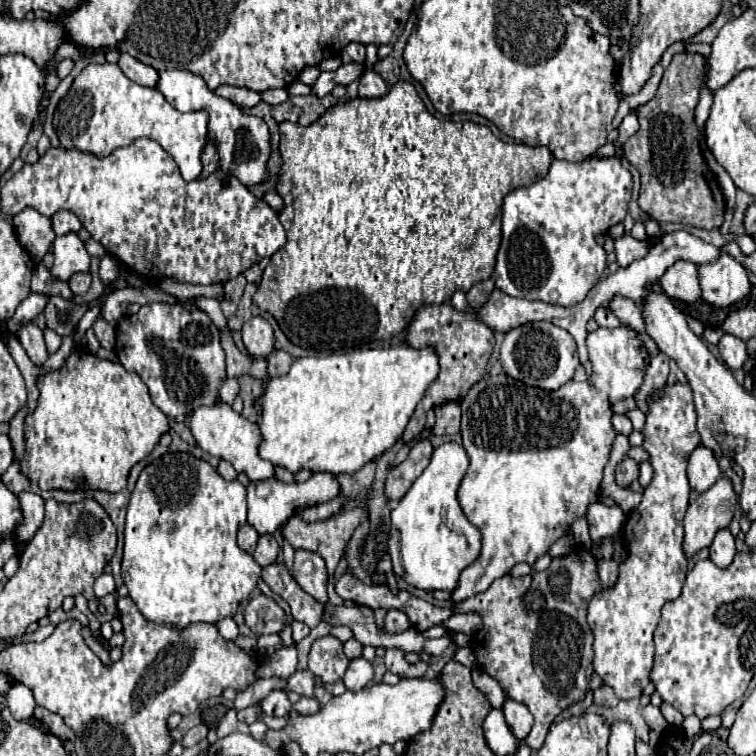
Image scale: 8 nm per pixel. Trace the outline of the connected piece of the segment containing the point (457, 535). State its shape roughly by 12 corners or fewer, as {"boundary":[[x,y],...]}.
{"boundary":[[444,442],[392,510],[394,574],[454,590],[482,534],[456,496],[464,446]]}

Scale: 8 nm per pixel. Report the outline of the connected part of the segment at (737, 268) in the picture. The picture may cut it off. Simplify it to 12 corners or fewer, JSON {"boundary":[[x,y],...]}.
{"boundary":[[726,252],[698,266],[702,300],[728,308],[750,292],[744,266]]}

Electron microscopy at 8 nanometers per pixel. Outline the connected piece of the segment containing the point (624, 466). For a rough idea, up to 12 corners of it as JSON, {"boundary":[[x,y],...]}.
{"boundary":[[632,458],[616,466],[616,484],[628,488],[640,474]]}

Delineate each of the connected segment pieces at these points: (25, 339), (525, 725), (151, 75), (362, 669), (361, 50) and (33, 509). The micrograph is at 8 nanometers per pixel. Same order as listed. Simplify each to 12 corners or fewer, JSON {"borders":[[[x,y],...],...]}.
{"borders":[[[36,324],[18,332],[22,348],[34,364],[48,360],[44,332]],[[506,698],[502,712],[512,734],[528,736],[534,718],[530,710]],[[126,54],[118,66],[132,82],[154,88],[158,72]],[[364,658],[350,660],[342,680],[358,692],[372,678],[372,664]],[[350,42],[342,62],[364,62],[366,46]],[[20,492],[24,520],[16,540],[28,542],[44,520],[44,500]]]}

